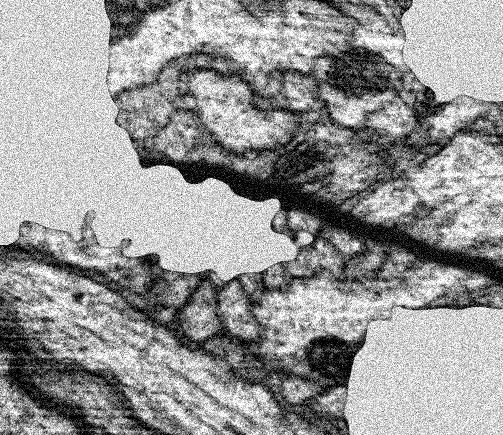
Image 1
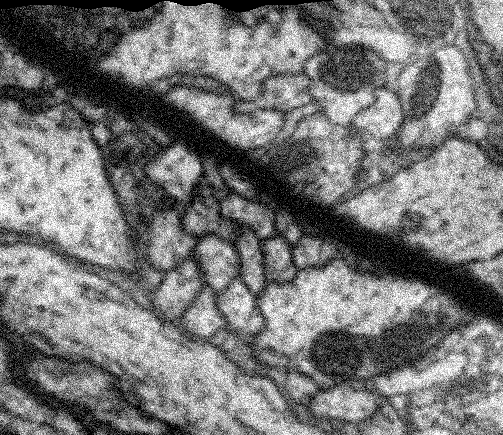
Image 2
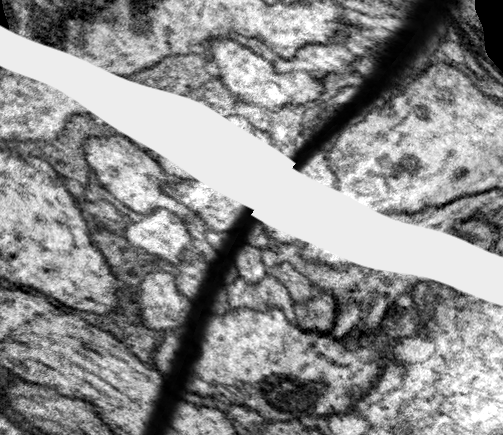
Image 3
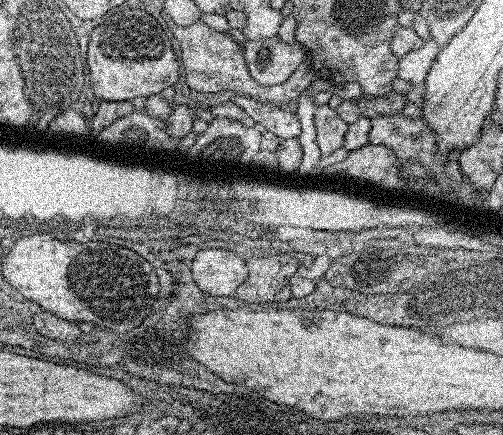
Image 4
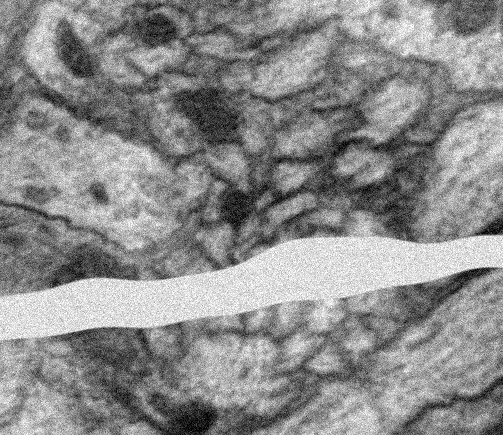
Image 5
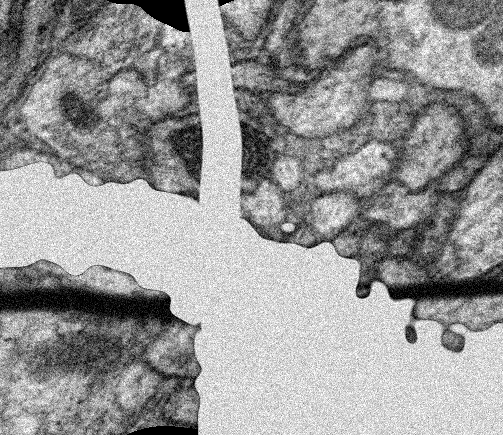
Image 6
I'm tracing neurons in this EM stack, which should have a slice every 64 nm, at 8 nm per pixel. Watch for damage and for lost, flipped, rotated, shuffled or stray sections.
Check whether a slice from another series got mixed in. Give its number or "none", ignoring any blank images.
4

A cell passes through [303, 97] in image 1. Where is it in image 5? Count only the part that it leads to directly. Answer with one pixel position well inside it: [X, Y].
[220, 45]

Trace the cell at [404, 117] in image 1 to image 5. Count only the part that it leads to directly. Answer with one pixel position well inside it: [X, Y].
[110, 62]

